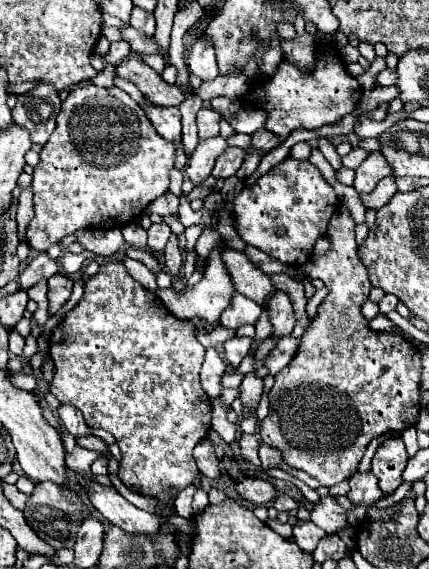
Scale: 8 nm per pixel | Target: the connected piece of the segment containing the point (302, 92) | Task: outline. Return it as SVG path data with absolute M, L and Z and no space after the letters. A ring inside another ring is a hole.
M318 43L318 57L312 71L304 73L294 63L282 59L276 73L262 77L258 83L248 87L244 103L266 111L264 129L286 139L296 129L316 131L324 125L334 125L354 111L362 97L362 87L354 77L346 73L344 59L332 43Z

